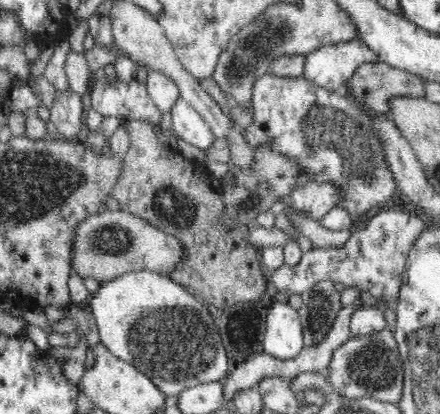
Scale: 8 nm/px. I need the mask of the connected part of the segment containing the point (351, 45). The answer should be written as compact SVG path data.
M361 40L336 45L324 45L305 55L303 77L331 92L344 89L358 66L378 61Z

